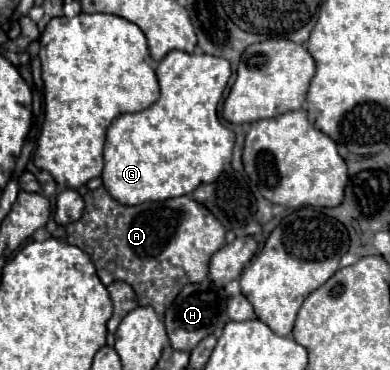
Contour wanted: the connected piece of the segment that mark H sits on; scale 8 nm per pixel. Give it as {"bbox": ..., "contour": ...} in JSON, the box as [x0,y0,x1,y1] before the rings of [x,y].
{"bbox":[164,278,228,352],"contour":[[[206,278],[204,282],[198,282],[198,284],[186,284],[164,316],[164,326],[166,326],[172,348],[190,352],[208,334],[222,332],[222,328],[228,322],[226,302],[228,302],[228,296],[226,296],[224,288],[216,286],[210,278]]]}

